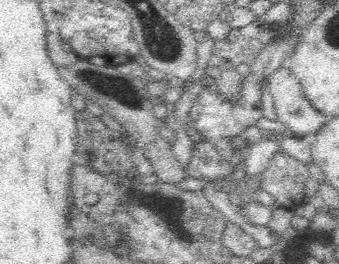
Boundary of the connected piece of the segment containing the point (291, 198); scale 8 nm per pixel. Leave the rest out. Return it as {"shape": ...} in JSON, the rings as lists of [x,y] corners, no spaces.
{"shape":[[[282,150],[276,151],[261,174],[261,188],[274,199],[274,208],[294,210],[304,203],[308,193],[304,183],[310,179],[308,167]]]}

